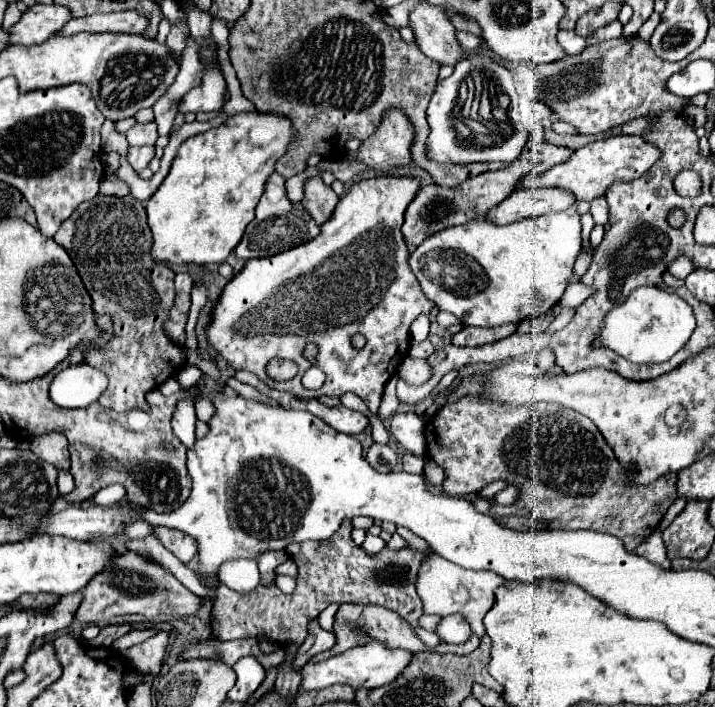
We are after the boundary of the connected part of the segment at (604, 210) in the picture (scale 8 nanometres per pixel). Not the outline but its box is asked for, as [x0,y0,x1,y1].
[589,194,609,224]

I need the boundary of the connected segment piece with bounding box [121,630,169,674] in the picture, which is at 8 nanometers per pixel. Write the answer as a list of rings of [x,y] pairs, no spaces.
[[[161,630],[155,636],[151,636],[149,640],[131,646],[121,656],[125,658],[125,662],[131,668],[137,668],[143,674],[159,674],[163,654],[165,654],[165,646],[167,646],[167,638],[169,638],[169,632]]]

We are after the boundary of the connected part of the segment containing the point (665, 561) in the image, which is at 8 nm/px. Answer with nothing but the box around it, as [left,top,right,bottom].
[635,530,671,570]

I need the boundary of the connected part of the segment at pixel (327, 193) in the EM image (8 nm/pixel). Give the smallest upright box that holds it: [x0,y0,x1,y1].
[307,176,339,226]

